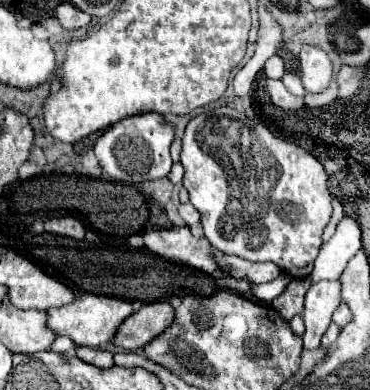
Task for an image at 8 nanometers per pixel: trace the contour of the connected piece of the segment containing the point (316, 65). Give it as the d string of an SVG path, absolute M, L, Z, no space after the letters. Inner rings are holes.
M303 45L299 53L299 67L303 85L309 93L323 91L333 79L333 69L327 53L315 45Z

